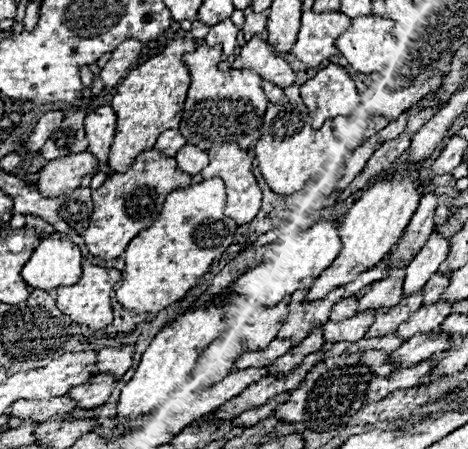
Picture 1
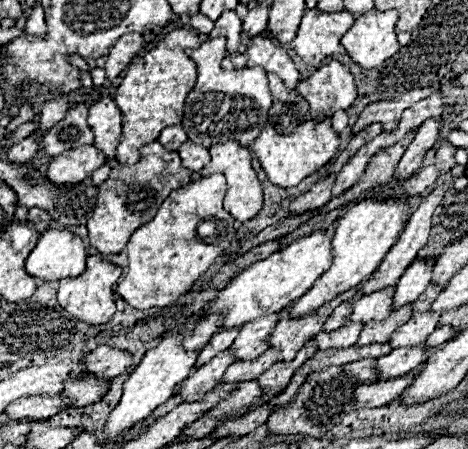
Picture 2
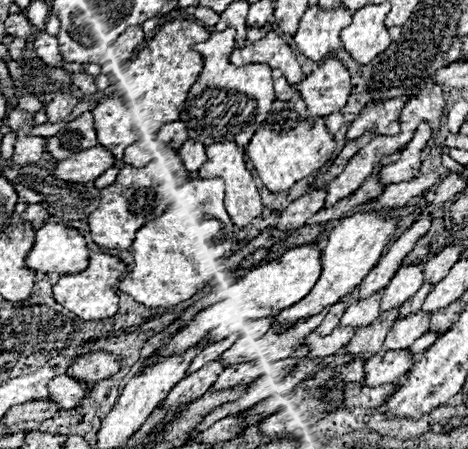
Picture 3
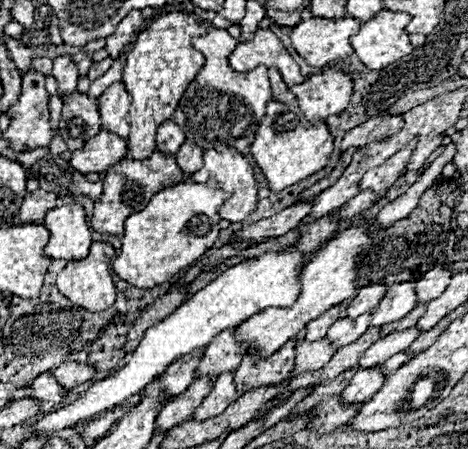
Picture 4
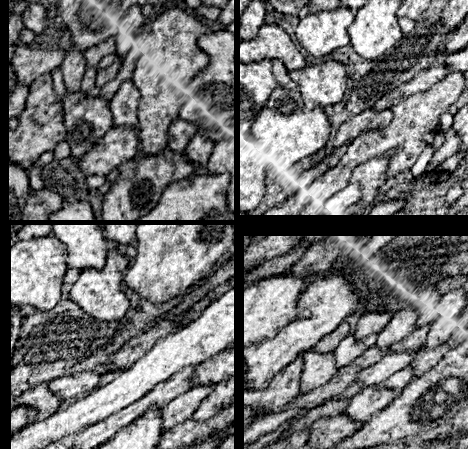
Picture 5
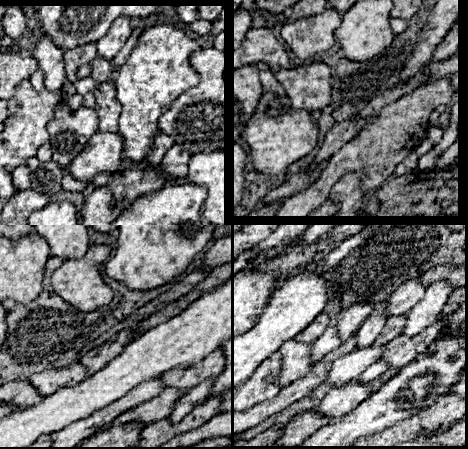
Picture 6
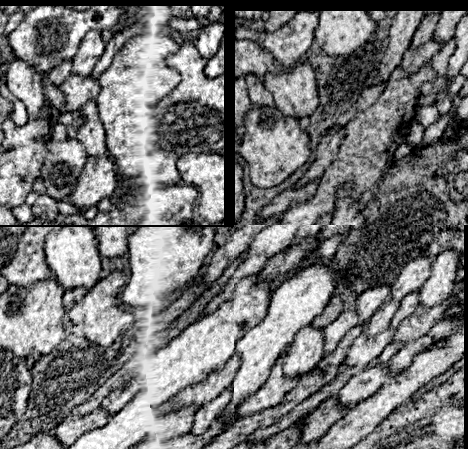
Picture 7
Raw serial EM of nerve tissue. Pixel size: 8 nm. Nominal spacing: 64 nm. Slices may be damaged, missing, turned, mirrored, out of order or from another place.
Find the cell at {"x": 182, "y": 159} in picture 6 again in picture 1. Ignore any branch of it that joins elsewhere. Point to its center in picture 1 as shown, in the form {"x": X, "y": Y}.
{"x": 191, "y": 160}

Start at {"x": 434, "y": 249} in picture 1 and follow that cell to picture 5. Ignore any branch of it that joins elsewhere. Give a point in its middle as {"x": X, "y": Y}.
{"x": 402, "y": 323}

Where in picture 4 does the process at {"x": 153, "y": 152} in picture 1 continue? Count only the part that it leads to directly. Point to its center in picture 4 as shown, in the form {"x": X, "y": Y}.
{"x": 128, "y": 187}

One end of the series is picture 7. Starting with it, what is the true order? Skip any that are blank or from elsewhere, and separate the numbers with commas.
7, 6, 5, 4, 3, 2, 1

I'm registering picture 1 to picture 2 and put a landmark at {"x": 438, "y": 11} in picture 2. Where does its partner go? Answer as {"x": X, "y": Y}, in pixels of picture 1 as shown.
{"x": 438, "y": 5}

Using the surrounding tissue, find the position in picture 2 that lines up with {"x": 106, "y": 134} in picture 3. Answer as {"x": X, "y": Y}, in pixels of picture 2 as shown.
{"x": 102, "y": 129}

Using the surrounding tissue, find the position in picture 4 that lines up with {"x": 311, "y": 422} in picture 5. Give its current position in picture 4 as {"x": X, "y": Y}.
{"x": 301, "y": 413}

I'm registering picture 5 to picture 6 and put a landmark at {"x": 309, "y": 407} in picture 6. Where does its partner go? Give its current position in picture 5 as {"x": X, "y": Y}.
{"x": 326, "y": 416}

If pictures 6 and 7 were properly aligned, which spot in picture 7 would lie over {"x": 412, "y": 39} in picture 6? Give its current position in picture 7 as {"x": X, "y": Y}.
{"x": 390, "y": 26}

